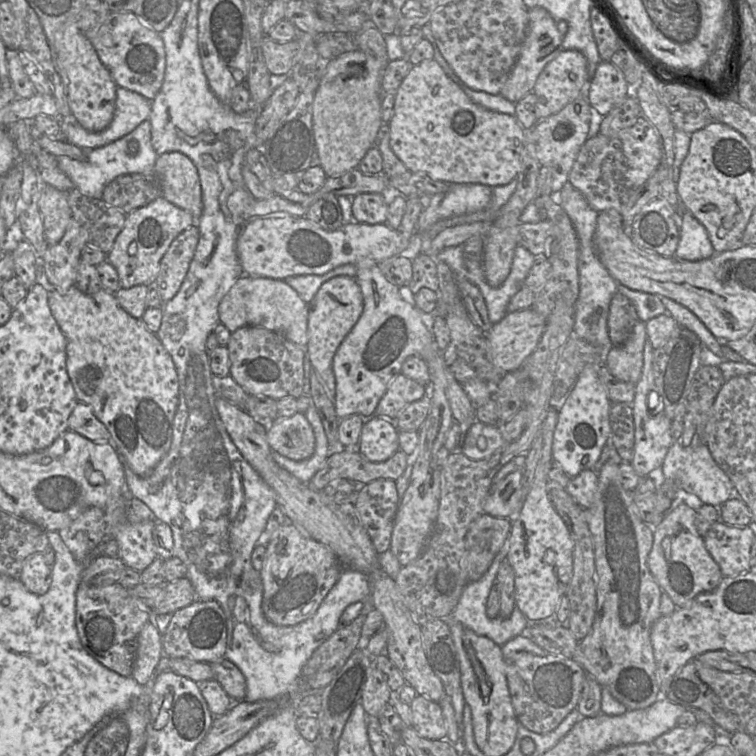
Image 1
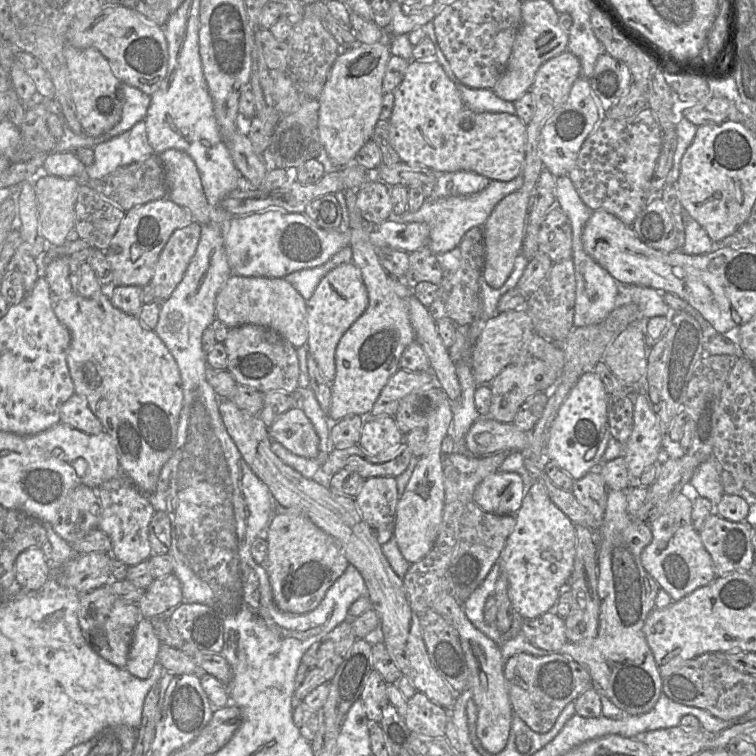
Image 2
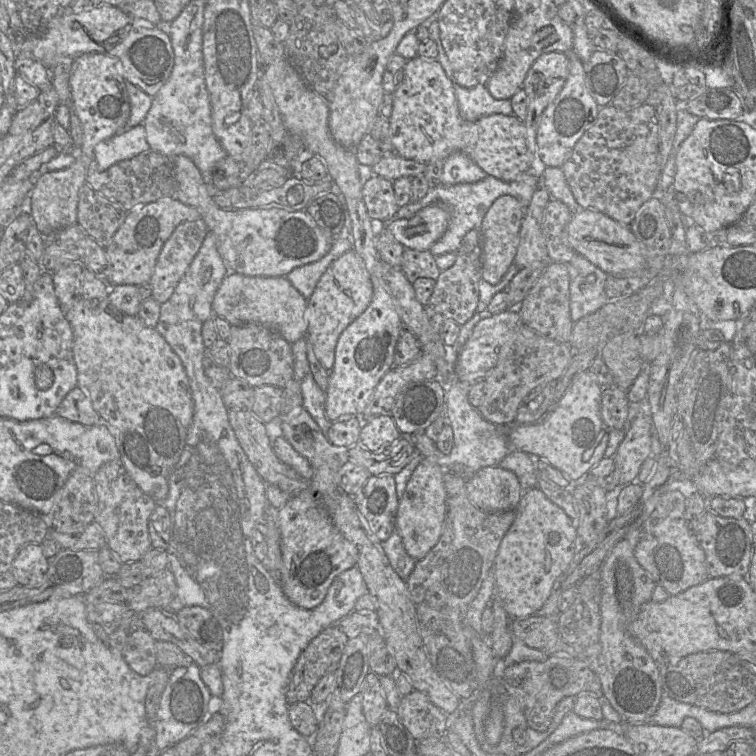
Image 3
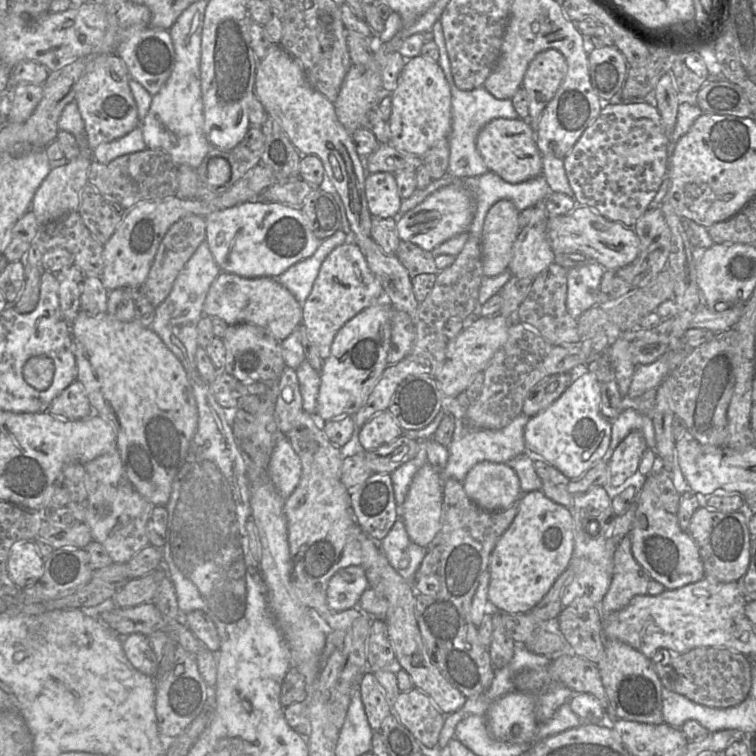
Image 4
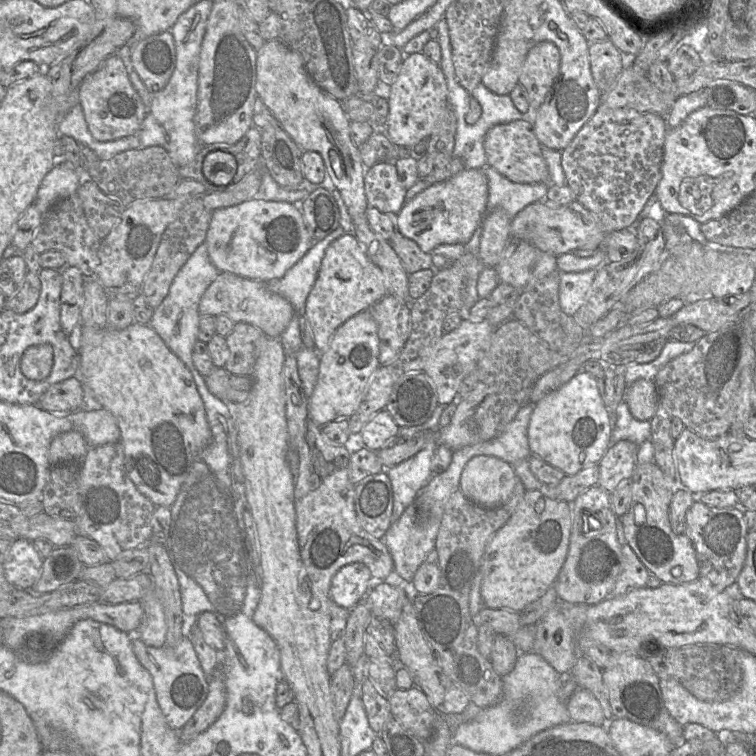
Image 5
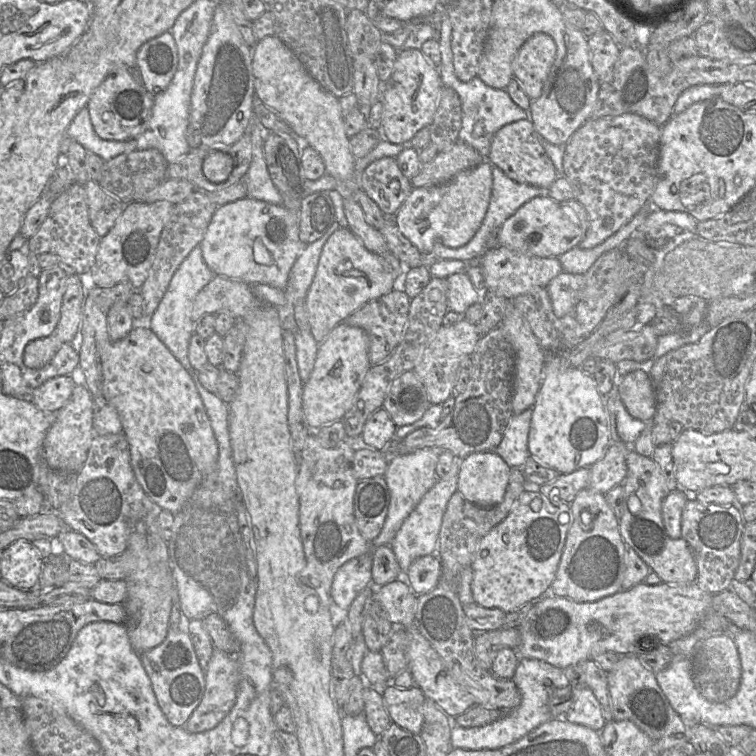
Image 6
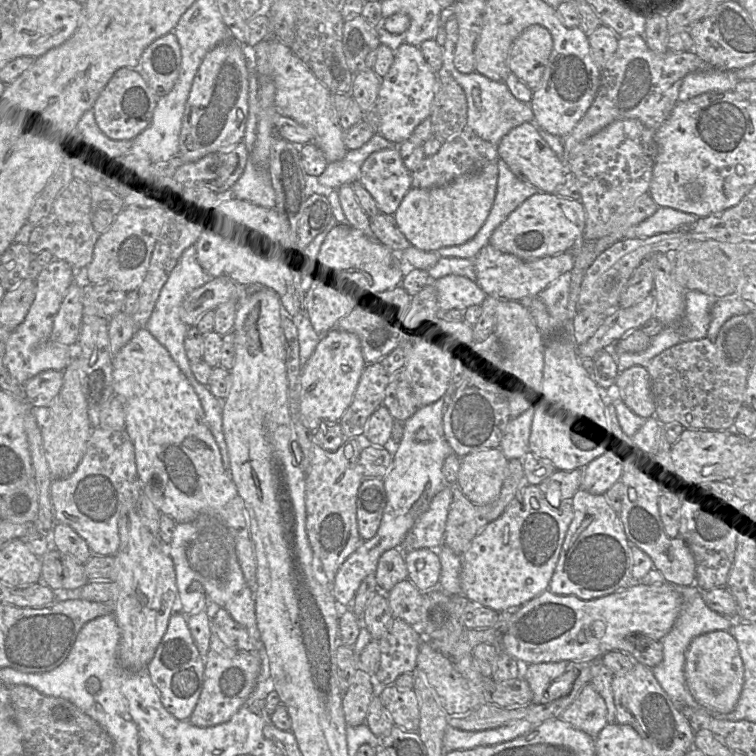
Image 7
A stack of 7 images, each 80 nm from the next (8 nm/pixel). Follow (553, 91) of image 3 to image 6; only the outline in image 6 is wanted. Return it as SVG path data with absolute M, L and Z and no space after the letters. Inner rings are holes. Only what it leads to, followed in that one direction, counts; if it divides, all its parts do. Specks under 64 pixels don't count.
M538 32L519 49L512 63L513 76L519 80L531 100L538 99L557 52L553 38Z

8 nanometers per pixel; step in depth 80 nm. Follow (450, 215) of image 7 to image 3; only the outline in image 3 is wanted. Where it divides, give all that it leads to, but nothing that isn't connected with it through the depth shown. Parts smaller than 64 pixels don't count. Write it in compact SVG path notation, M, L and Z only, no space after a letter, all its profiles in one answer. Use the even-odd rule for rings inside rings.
M430 205L411 218L395 219L386 223L397 241L405 248L429 250L446 231L449 214L440 205Z

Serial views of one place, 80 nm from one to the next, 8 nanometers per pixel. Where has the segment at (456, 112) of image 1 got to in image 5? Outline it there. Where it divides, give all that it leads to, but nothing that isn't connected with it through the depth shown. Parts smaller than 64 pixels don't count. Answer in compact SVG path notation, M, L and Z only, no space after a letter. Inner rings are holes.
M402 51L402 66L395 83L390 86L388 105L385 132L394 145L411 149L421 140L429 138L437 124L443 119L444 111L448 107L448 89L440 66L422 52L408 55ZM516 120L506 124L493 126L485 135L484 149L487 164L501 173L509 180L516 183L548 182L549 170L542 154L542 145L535 135L534 126L526 120Z

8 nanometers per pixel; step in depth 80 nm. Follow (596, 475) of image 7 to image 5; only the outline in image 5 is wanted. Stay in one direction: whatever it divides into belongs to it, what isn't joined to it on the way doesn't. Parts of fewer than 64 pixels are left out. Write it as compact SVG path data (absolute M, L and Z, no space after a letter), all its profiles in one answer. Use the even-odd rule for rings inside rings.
M629 440L611 444L599 461L597 485L611 493L618 486L630 482L637 465L638 445Z

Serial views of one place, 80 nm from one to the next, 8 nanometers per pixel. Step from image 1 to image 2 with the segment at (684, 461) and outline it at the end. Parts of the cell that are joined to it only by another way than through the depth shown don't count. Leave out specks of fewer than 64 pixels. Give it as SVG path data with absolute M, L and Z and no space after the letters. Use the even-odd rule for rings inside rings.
M709 458L701 463L689 482L695 487L699 496L708 499L716 509L716 505L725 494L721 482L721 466L716 459Z

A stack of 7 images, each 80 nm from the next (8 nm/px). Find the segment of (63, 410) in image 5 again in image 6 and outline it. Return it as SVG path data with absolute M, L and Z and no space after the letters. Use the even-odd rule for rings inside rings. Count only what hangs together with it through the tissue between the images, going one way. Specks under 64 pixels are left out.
M69 375L50 378L35 388L29 399L41 411L56 413L68 402L75 385Z

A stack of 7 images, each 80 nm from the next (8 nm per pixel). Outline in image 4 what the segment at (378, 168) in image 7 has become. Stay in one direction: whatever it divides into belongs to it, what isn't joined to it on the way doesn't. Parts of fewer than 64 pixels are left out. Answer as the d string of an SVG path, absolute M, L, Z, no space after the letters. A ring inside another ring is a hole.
M391 172L367 173L365 195L373 217L394 218L402 203L395 175Z

